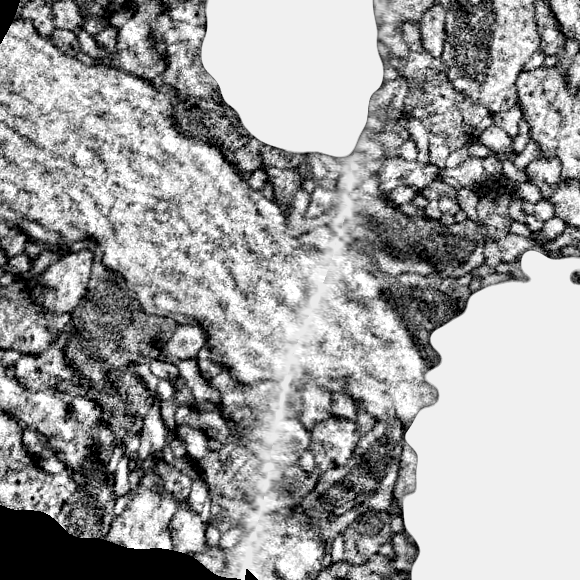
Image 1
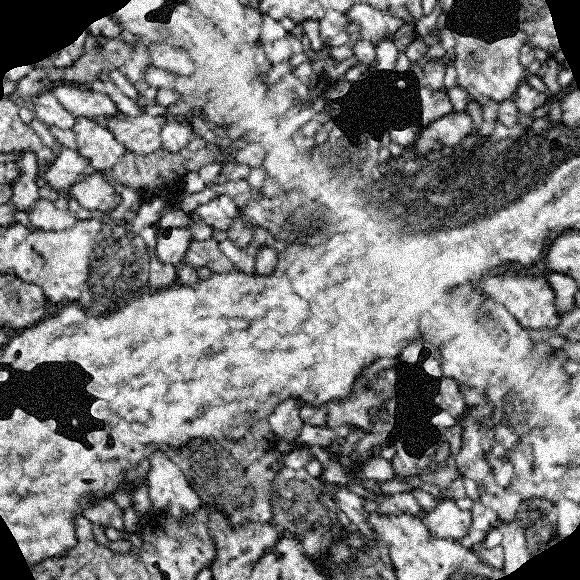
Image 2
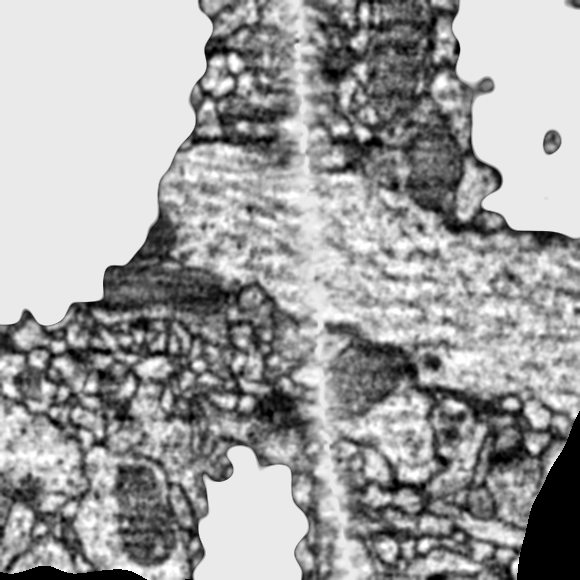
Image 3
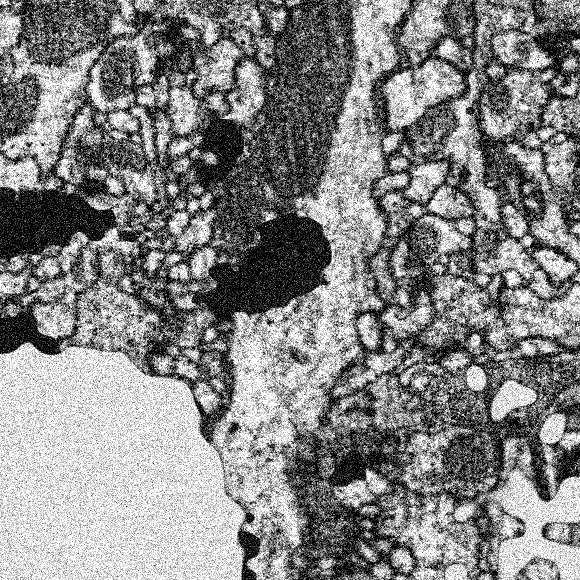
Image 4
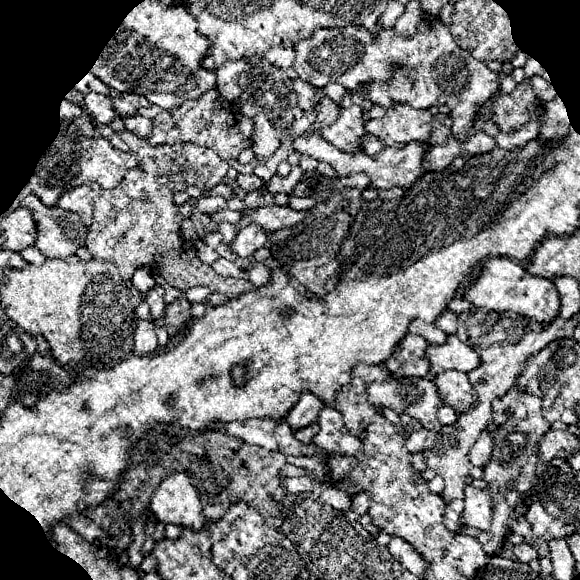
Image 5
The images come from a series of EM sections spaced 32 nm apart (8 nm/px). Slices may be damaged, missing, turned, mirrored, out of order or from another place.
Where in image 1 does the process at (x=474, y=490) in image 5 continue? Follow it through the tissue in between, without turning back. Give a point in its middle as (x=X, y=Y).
(x=187, y=528)

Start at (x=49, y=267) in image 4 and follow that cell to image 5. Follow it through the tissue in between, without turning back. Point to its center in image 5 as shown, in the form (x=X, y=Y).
(x=140, y=126)

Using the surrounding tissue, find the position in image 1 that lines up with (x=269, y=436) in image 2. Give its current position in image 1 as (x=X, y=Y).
(x=165, y=334)

